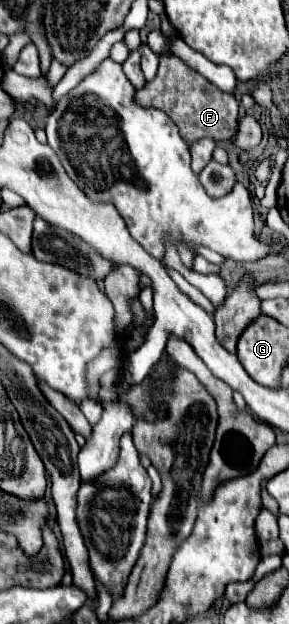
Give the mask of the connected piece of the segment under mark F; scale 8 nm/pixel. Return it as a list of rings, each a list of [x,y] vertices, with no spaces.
[[[167,56],[159,62],[157,76],[147,82],[141,90],[135,92],[135,100],[139,98],[139,106],[157,108],[169,114],[169,118],[177,124],[181,138],[191,146],[201,138],[213,138],[217,142],[229,140],[237,134],[237,100],[233,94],[219,90],[209,80],[205,80],[195,70],[187,68],[179,58]]]

